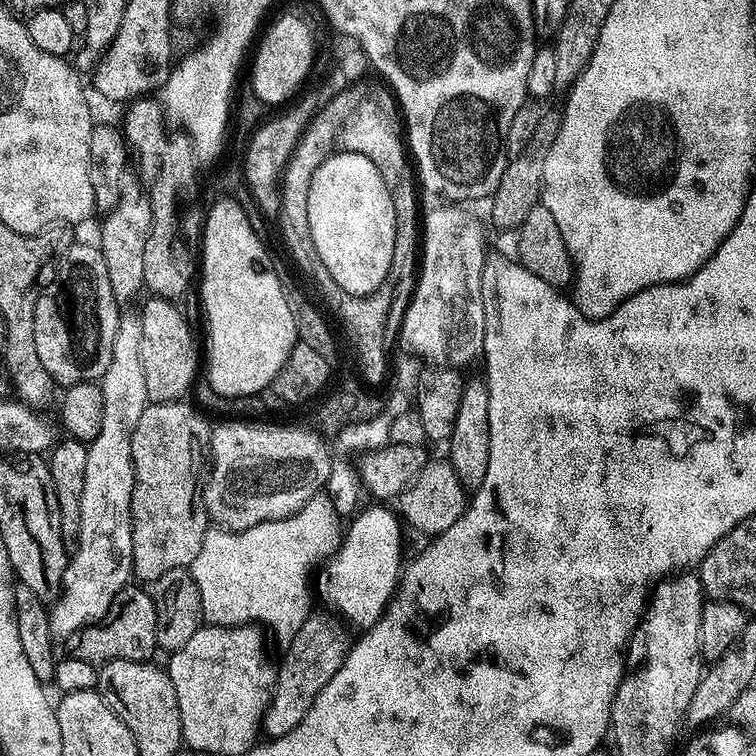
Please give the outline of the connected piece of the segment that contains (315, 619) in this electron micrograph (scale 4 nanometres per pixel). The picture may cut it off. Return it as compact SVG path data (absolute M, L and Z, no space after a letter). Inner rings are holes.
M309 614L306 622L302 622L302 630L294 634L294 638L283 649L284 657L278 660L272 702L264 711L262 732L265 737L281 736L294 730L294 726L306 718L306 710L314 706L314 698L318 698L322 686L326 686L326 682L338 674L342 662L348 656L350 639L343 628L345 625L335 615L316 615Z

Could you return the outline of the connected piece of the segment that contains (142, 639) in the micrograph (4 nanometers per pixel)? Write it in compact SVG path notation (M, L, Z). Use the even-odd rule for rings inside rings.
M127 586L118 590L110 608L106 610L103 618L96 623L86 624L79 632L73 634L66 641L67 655L74 658L82 658L82 662L90 662L97 666L109 664L112 660L142 660L145 662L153 659L152 655L158 652L156 647L156 615L154 614L154 602L147 591L140 588Z

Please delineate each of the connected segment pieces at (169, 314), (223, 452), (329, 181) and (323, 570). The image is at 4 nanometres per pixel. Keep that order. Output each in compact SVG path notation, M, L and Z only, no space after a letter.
M148 298L140 312L142 322L142 371L146 377L146 394L149 401L165 404L168 400L180 400L183 392L192 384L196 376L196 344L192 341L192 332L184 321L177 305L170 300Z
M228 420L211 429L212 469L208 472L208 480L206 476L202 484L202 507L213 525L230 532L241 532L261 522L285 520L327 485L334 460L324 445L327 444L325 437L311 427L291 428L290 425L288 422Z
M337 151L322 162L310 182L308 212L314 248L326 270L330 270L330 277L352 295L364 296L378 290L394 258L396 215L390 190L386 190L386 182L382 182L382 174L378 174L378 166L371 158L357 152Z
M376 506L380 508L361 507L359 511L351 517L350 523L347 525L346 531L343 533L340 547L336 549L335 556L327 561L319 569L318 580L320 576L320 592L318 588L318 596L330 603L336 604L335 611L339 613L345 621L353 620L356 624L361 624L361 629L367 630L371 628L374 622L378 622L378 618L384 613L385 606L396 593L396 585L402 571L402 560L400 564L400 548L402 552L402 524L398 519L397 513L392 512L391 507Z

